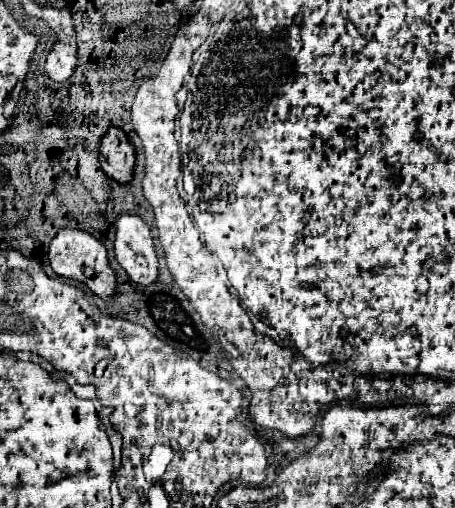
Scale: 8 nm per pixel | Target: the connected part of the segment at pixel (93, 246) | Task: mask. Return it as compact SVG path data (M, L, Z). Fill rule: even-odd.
M60 228L58 234L50 240L48 246L48 258L50 258L50 266L52 270L68 280L78 280L82 284L86 284L94 294L102 296L104 300L112 300L112 296L116 294L116 274L114 270L108 266L108 254L104 244L94 238L92 234L78 230L78 228Z

